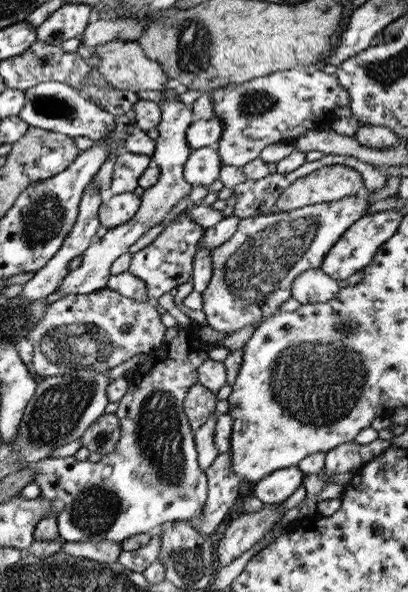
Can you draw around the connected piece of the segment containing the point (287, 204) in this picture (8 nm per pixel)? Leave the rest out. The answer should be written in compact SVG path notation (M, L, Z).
M327 165L291 183L275 203L275 212L338 201L363 191L359 171L346 165Z

